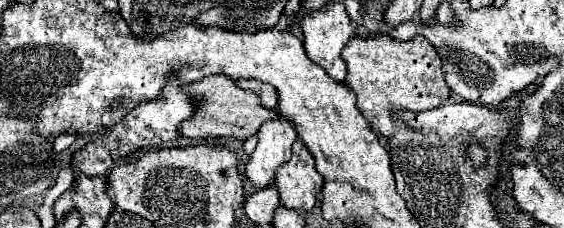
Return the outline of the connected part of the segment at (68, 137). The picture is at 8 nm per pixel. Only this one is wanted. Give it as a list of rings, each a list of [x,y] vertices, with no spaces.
[[[63,132],[63,134],[59,134],[59,136],[55,138],[55,150],[61,152],[61,150],[69,148],[69,146],[75,142],[75,138],[77,138],[75,132]]]

